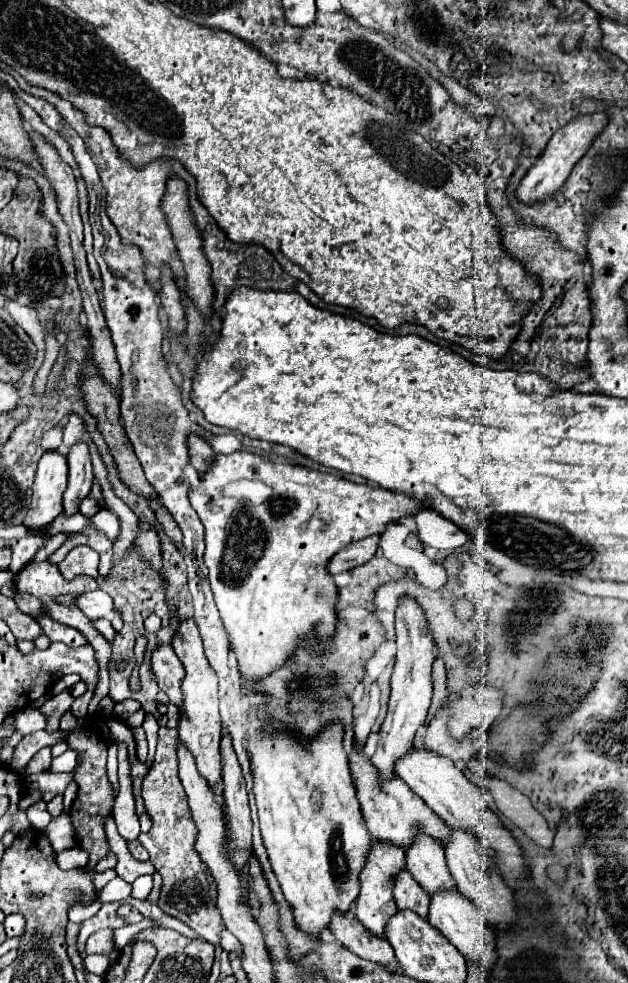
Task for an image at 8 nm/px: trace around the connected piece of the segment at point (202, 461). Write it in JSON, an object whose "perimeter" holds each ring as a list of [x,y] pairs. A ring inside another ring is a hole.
{"perimeter":[[[199,434],[187,436],[187,448],[189,448],[189,464],[197,470],[199,476],[205,474],[205,470],[209,470],[209,466],[213,466],[213,458],[217,458],[217,452]]]}

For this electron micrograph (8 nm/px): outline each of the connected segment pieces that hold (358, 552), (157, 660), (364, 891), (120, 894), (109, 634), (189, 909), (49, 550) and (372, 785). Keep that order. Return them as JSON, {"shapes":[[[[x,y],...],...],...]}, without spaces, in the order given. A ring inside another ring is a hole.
{"shapes":[[[[373,534],[359,542],[353,542],[333,556],[333,560],[329,562],[329,572],[339,574],[343,570],[357,568],[357,566],[369,562],[373,558],[373,554],[377,552],[377,548],[379,548],[379,534]]],[[[159,646],[153,652],[151,662],[153,662],[153,672],[157,676],[159,688],[169,696],[169,700],[177,708],[181,708],[181,700],[183,700],[181,682],[185,678],[185,668],[181,660],[177,658],[177,654],[173,654],[171,646]]],[[[371,842],[369,854],[365,858],[365,866],[361,870],[361,894],[355,902],[355,916],[377,936],[385,936],[385,924],[395,914],[397,906],[393,900],[393,878],[405,868],[405,850],[397,850],[397,846],[381,846],[381,842]]],[[[117,876],[97,893],[97,900],[102,903],[123,901],[130,897],[131,891],[132,884]]],[[[95,620],[93,624],[97,626],[97,630],[99,630],[99,632],[109,640],[109,642],[113,642],[113,640],[115,640],[117,630],[111,626],[111,622],[109,622],[109,620]]],[[[159,728],[153,768],[143,780],[143,800],[153,826],[147,834],[139,834],[139,842],[149,852],[151,864],[163,876],[159,908],[169,916],[179,918],[195,930],[199,938],[219,946],[225,926],[221,926],[221,914],[217,914],[217,886],[213,886],[213,878],[209,878],[209,870],[205,870],[205,862],[201,862],[201,856],[195,850],[197,826],[193,826],[193,818],[189,818],[185,790],[181,790],[177,778],[177,742],[179,734],[175,728]]],[[[63,532],[63,534],[57,534],[57,536],[51,536],[51,540],[35,554],[35,558],[33,558],[33,562],[41,562],[41,560],[45,560],[47,556],[51,556],[63,542],[67,542],[71,538],[71,534],[67,534],[67,532]]],[[[353,740],[351,752],[349,752],[349,766],[351,766],[353,784],[357,790],[357,800],[361,804],[361,812],[367,822],[371,838],[393,842],[405,848],[411,844],[413,836],[419,832],[419,826],[423,826],[425,834],[445,842],[445,838],[449,836],[449,828],[445,826],[445,822],[441,822],[441,818],[433,814],[433,810],[429,810],[429,806],[421,798],[417,798],[417,794],[405,782],[401,782],[399,776],[389,778],[389,782],[381,782],[381,786],[377,786],[377,774],[373,774],[373,764],[369,762],[369,758],[371,756],[367,756],[365,750]]]]}

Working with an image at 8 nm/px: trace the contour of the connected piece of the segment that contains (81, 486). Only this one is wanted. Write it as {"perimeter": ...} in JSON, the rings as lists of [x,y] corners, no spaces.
{"perimeter":[[[77,442],[75,446],[71,446],[67,462],[69,462],[69,486],[63,496],[63,510],[65,514],[73,514],[79,510],[79,502],[87,498],[93,482],[89,446],[85,442]]]}

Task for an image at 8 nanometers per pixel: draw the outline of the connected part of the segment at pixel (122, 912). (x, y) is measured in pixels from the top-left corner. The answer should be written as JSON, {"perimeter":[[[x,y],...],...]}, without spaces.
{"perimeter":[[[121,906],[117,914],[119,914],[127,924],[137,924],[137,922],[143,920],[143,914],[139,914],[133,906]]]}

